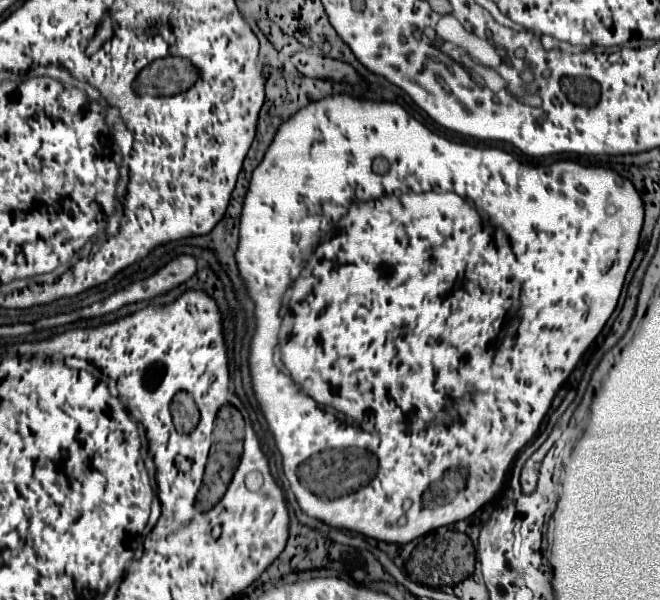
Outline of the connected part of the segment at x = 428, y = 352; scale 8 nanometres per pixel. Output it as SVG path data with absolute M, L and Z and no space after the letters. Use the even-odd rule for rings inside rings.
M332 96L332 98L324 98L324 100L320 100L320 102L312 102L312 104L308 104L308 106L306 106L306 108L302 108L302 110L298 110L298 114L294 114L294 116L292 116L292 118L290 118L290 120L288 120L288 122L284 122L284 124L282 124L282 126L280 126L280 130L278 130L278 134L276 134L276 136L274 136L274 140L272 140L272 144L270 144L270 148L268 148L268 150L266 150L266 154L264 154L264 160L262 160L262 162L260 162L260 166L258 166L258 168L256 168L256 170L254 170L254 172L252 172L252 180L250 180L250 188L248 188L248 196L246 196L246 200L244 200L244 208L242 208L242 216L240 216L240 244L238 244L238 252L236 252L236 260L238 260L238 268L240 268L240 274L242 274L242 278L244 278L244 282L246 282L246 286L248 286L248 294L250 294L250 298L252 298L252 300L254 300L254 304L256 304L256 310L254 310L254 314L256 314L256 324L258 324L258 326L256 326L256 334L254 334L254 338L252 338L252 346L250 346L250 366L252 366L252 382L254 382L254 392L256 392L256 398L258 398L258 402L260 402L260 406L262 406L262 412L264 412L264 416L266 416L266 422L268 422L268 426L270 426L270 432L272 432L272 436L274 436L274 440L276 440L276 446L278 446L278 450L280 450L280 454L282 454L282 464L284 464L284 474L286 474L286 478L288 478L288 482L290 482L290 488L292 488L292 490L294 490L294 494L296 494L296 498L298 498L298 504L300 504L300 508L302 508L302 510L304 510L304 512L306 512L306 514L308 514L308 516L310 516L310 518L318 518L318 520L322 520L322 522L326 522L326 524L330 524L330 526L336 526L336 528L348 528L348 530L354 530L354 532L360 532L360 534L366 534L366 536L370 536L370 538L376 538L376 540L384 540L384 542L400 542L400 544L406 544L406 542L412 542L412 540L414 540L414 538L418 538L418 536L422 536L422 534L426 534L426 532L430 532L430 530L436 530L436 528L440 528L440 526L448 526L448 524L452 524L452 522L458 522L458 520L464 520L464 518L468 518L468 516L470 516L470 514L474 514L474 512L476 512L476 510L478 510L478 508L480 508L480 506L482 506L482 504L486 504L486 502L488 502L488 500L490 500L490 498L492 498L492 496L494 496L494 494L496 494L496 492L498 492L498 490L500 490L500 486L502 486L502 482L504 482L504 476L506 476L506 470L508 470L508 466L510 466L510 464L512 464L512 460L514 460L514 456L516 456L516 454L518 454L518 452L520 452L520 450L522 450L522 448L524 448L524 446L526 446L526 445L527 445L527 444L528 444L528 443L529 443L529 442L531 442L531 441L532 441L532 439L534 439L534 437L535 437L535 436L536 436L536 434L537 434L537 433L538 433L538 431L539 431L539 428L540 428L540 422L542 422L542 418L544 418L544 417L545 417L545 416L546 416L546 414L548 414L548 412L549 412L549 410L550 410L550 407L551 407L551 404L552 404L552 401L553 401L553 400L554 400L554 397L555 397L555 396L556 396L556 392L558 392L558 388L560 388L560 384L562 384L562 382L564 382L564 380L566 380L566 378L568 378L568 376L570 376L570 372L572 372L572 371L573 371L573 370L574 370L574 369L575 369L575 368L576 368L576 366L577 366L577 365L578 365L578 364L579 364L579 362L580 362L580 361L581 361L581 360L582 360L582 358L583 358L583 357L584 357L584 354L585 354L585 353L586 353L586 351L587 351L587 350L588 350L588 348L589 348L589 347L590 347L590 344L592 344L592 342L595 342L595 340L596 340L596 338L597 338L597 337L598 337L598 336L599 336L599 334L600 334L600 333L601 333L601 332L602 332L602 330L603 330L603 328L604 328L604 326L605 326L605 324L606 324L606 322L608 322L608 320L609 320L609 318L610 318L610 316L612 316L612 312L614 312L614 310L616 310L616 304L618 304L618 298L620 298L620 292L622 292L622 284L624 284L624 276L626 276L626 272L628 272L628 268L630 268L630 262L632 262L632 258L634 258L634 252L636 252L636 248L638 248L638 238L640 238L640 230L642 230L642 218L644 218L644 206L642 206L642 198L640 198L640 196L638 196L638 192L636 192L636 188L634 188L634 186L632 186L632 182L630 182L630 180L626 180L626 178L622 178L622 176L618 176L618 174L616 174L616 172L612 172L612 170L604 170L604 168L586 168L586 166L580 166L580 164L579 164L579 163L577 163L577 162L572 162L572 160L567 160L567 159L563 159L563 160L562 160L562 162L554 162L554 164L543 164L543 165L531 165L531 164L522 164L522 162L520 162L520 161L518 161L518 160L516 160L516 158L514 158L514 156L512 156L512 154L508 154L508 152L504 152L504 150L502 150L502 149L499 149L499 148L495 148L495 147L488 147L488 146L479 146L479 147L478 147L478 148L474 148L474 146L470 146L470 145L468 145L468 144L458 144L458 142L450 142L450 140L446 140L446 138L442 138L442 136L438 136L438 134L434 134L434 132L432 132L432 130L428 130L428 128L426 128L426 126L424 126L424 124L420 124L420 122L418 122L418 120L416 120L416 118L412 118L412 116L410 116L410 114L408 114L408 112L406 112L406 110L404 110L404 108L402 108L402 106L400 106L400 104L394 104L394 102L370 102L370 100L356 100L356 98L350 98L350 96ZM376 158L384 158L384 160L386 160L386 162L388 162L388 172L384 172L384 174L376 174L376 172L374 172L374 170L372 170L372 162L374 162L374 160L376 160ZM478 214L486 214L486 218L488 218L488 222L490 222L490 226L488 226L488 222L486 222L486 224L484 224L484 222L482 222L482 218L480 218L480 216L478 216ZM460 230L490 230L490 234L488 234L488 242L480 242L480 246L488 246L488 250L476 250L476 246L472 246L472 238L468 238L468 250L464 250L464 266L460 266ZM512 262L514 262L514 264L516 264L516 278L518 278L518 282L520 282L520 286L522 286L522 290L520 290L520 286L518 286L518 282L516 282L516 278L514 278L514 274L512 274ZM284 290L288 290L288 294L286 294L286 296L288 296L288 312L286 312L286 314L284 314L284 313L285 313L285 311L287 311L287 308L285 308L285 307L284 307L284 306L283 306L283 305L282 305L282 298L284 298ZM518 296L520 296L520 316L522 316L522 318L524 318L524 320L522 320L522 322L518 322L518 318L514 318L514 322L510 322L510 308L512 308L512 304L514 304L514 302L518 302ZM408 314L414 314L414 320L416 320L416 318L418 318L418 320L420 320L420 322L418 322L418 326L416 326L416 328L414 328L414 336L410 336L410 332L412 332L412 326L410 326L410 320L408 320L408 318L406 318L406 316L408 316ZM278 332L280 332L280 342L282 342L282 362L284 362L284 368L286 368L286 370L288 370L288 374L290 374L290 376L292 376L292 378L288 378L288 374L284 374L284 373L282 373L282 365L281 365L281 362L280 362L280 346L279 346L279 345L278 345L278 344L277 344L277 339L276 339L276 338L277 338L277 335L278 335ZM486 368L490 368L490 370L488 370L488 376L482 376L482 372L484 372L484 370L486 370ZM482 378L492 378L492 384L488 384L488 386L484 386L484 384L482 384L482 382L480 382L480 380L482 380ZM326 404L332 404L332 406L334 406L334 410L330 410L330 408L326 408ZM336 446L348 446L348 450L360 450L360 458L364 458L364 466L356 466L356 474L352 474L352 478L348 478L348 490L344 490L344 494L340 494L340 498L316 498L316 494L312 494L312 490L308 490L308 486L304 486L304 482L300 482L300 476L298 476L298 468L300 468L300 462L306 462L306 460L308 460L308 458L312 458L312 454L318 454L318 452L320 452L320 450L336 450ZM374 456L376 456L376 460L378 460L378 468L376 468L376 470L374 470L374 464L372 464L372 458L374 458ZM460 464L462 464L462 466L470 466L470 480L468 480L468 486L466 486L466 488L464 488L464 492L462 492L462 494L460 494L460 496L458 496L458 500L452 500L452 502L448 502L448 504L444 504L444 506L440 506L440 504L434 504L434 506L428 506L428 504L426 504L426 500L424 500L424 498L422 498L422 494L424 494L424 492L426 492L426 490L428 490L428 488L430 488L430 484L432 484L432 482L436 482L436 480L438 480L438 478L440 478L440 476L442 476L442 474L444 474L444 472L446 472L446 468L454 468L454 466L460 466Z

